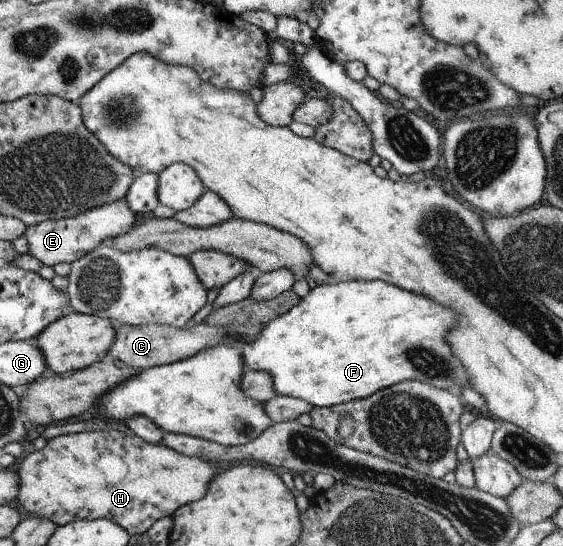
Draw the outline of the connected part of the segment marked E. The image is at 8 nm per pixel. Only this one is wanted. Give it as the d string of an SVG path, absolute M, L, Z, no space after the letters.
M122 197L106 205L89 208L73 217L42 221L38 226L28 227L23 235L29 244L29 254L38 258L42 265L53 267L60 262L72 264L96 247L107 244L110 239L126 234L140 220L140 215L133 213L125 197Z

